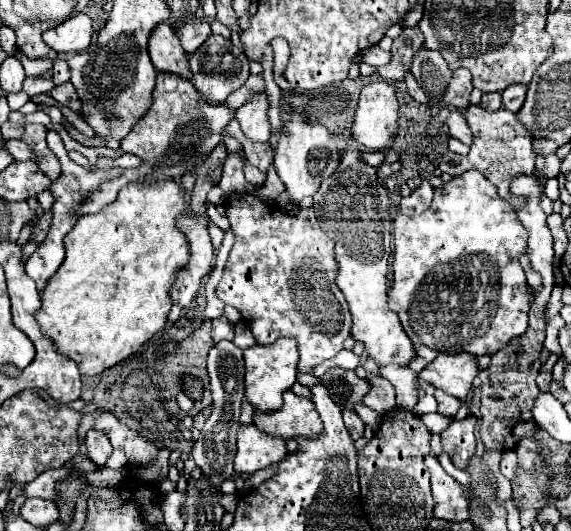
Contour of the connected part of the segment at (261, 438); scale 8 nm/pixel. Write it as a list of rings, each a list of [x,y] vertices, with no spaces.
[[[254,424],[238,428],[238,452],[234,458],[234,470],[238,474],[254,474],[278,464],[284,456],[288,456],[288,450],[282,438],[274,438]]]

